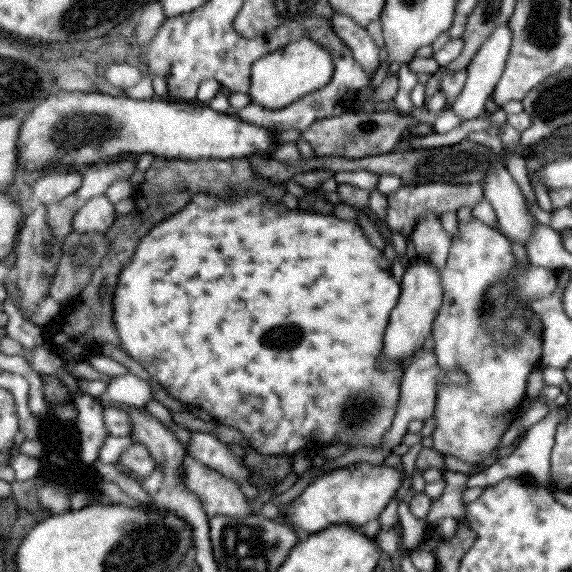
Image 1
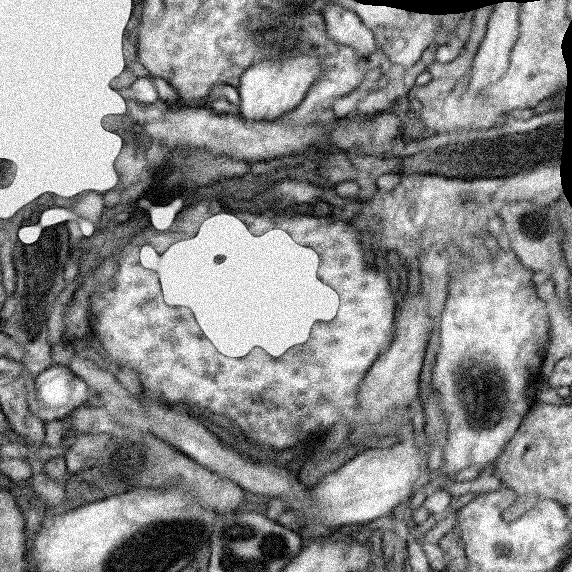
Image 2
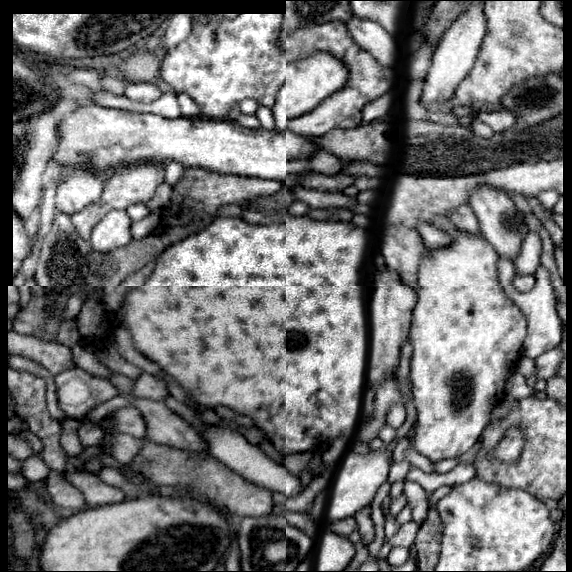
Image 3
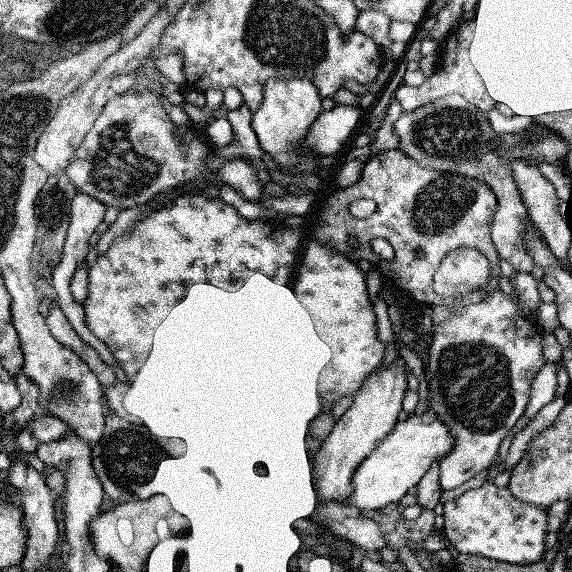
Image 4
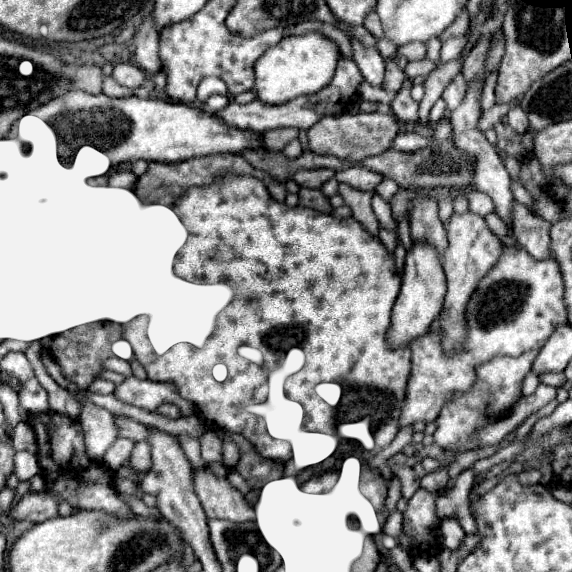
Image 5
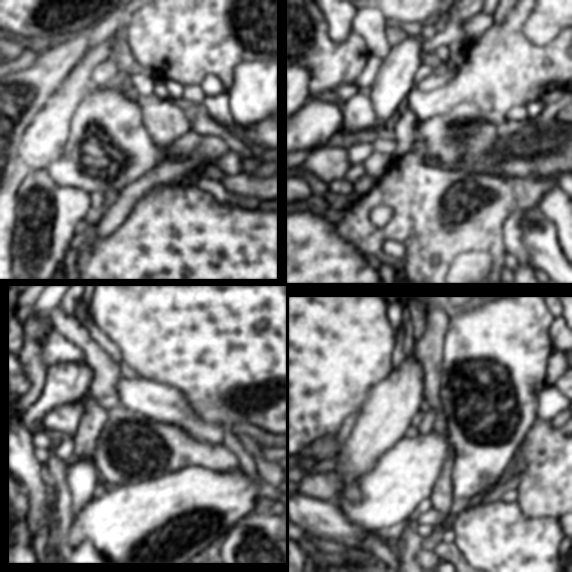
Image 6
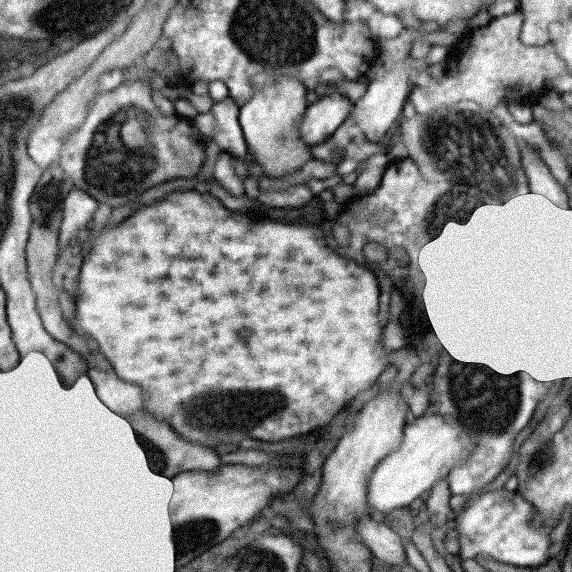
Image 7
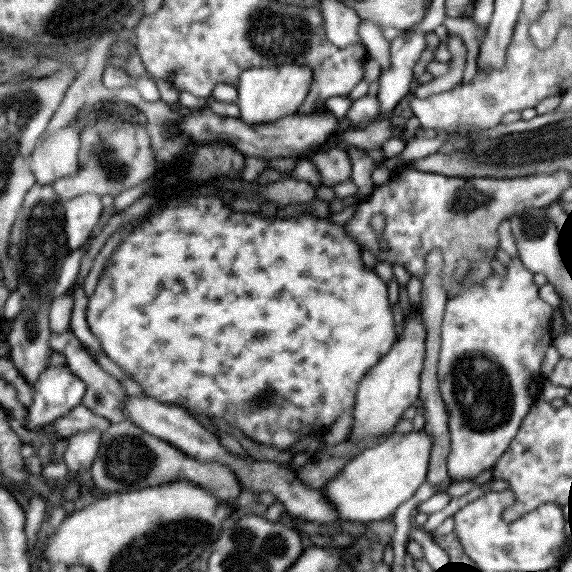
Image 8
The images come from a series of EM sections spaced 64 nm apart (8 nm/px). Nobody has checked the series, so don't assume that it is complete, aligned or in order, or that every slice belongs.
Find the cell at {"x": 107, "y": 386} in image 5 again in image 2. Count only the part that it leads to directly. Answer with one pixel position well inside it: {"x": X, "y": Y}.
{"x": 60, "y": 392}

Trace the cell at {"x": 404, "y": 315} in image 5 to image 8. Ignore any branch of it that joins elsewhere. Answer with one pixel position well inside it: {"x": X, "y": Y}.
{"x": 392, "y": 386}

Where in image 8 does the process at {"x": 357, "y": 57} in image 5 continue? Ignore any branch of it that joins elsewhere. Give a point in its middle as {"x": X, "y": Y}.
{"x": 342, "y": 25}

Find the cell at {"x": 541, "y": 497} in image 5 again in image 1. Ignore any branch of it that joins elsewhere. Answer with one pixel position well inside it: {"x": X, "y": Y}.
{"x": 524, "y": 536}

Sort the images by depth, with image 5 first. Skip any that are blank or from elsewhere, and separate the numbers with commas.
5, 1, 3, 2, 8, 6, 4, 7

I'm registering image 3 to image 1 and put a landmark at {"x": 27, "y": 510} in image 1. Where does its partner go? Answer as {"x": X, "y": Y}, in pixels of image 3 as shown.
{"x": 42, "y": 510}

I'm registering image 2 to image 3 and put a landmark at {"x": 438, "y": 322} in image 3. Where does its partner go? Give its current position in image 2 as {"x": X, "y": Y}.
{"x": 460, "y": 327}

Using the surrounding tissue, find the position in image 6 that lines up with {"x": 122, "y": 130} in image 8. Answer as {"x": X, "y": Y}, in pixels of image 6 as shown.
{"x": 113, "y": 122}

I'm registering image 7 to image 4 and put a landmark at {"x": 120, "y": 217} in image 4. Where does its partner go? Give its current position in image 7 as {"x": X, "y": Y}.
{"x": 112, "y": 213}

